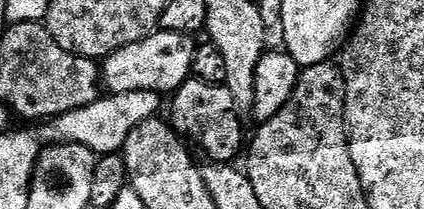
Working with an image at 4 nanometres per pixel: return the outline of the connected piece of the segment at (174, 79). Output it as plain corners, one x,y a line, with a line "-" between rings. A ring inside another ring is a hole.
157,31
138,43
130,43
102,61
102,85
108,93
129,93
130,91
154,91
171,95
180,88
183,81
193,76
192,64
197,48
193,38
181,33

